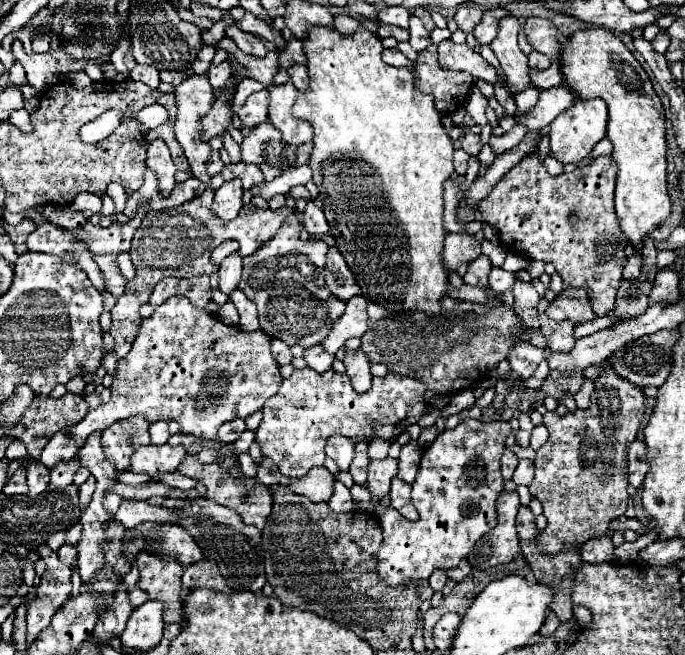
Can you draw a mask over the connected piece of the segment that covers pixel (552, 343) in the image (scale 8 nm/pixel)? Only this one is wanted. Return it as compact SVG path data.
M539 314L541 332L547 336L547 348L569 352L575 344L575 326L571 322L553 322L549 316Z

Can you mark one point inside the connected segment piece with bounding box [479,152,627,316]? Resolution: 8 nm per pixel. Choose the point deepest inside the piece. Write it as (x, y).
(531, 208)

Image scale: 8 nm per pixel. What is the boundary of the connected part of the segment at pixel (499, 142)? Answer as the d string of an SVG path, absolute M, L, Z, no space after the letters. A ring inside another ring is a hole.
M515 124L513 126L513 130L509 130L509 132L505 132L501 138L497 138L497 136L491 136L491 140L489 140L489 144L493 146L493 150L497 152L497 154L501 154L501 152L507 152L507 150L511 150L511 148L515 148L523 138L525 138L525 126L519 126L519 124Z

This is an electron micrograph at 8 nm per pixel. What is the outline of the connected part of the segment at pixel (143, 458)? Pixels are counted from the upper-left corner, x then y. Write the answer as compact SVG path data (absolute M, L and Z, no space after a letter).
M139 446L131 456L131 472L161 476L165 472L175 472L181 460L185 458L185 446Z

